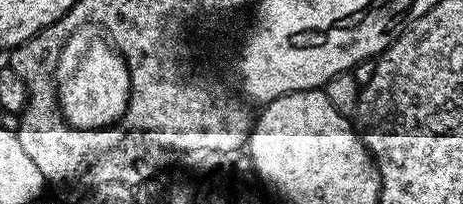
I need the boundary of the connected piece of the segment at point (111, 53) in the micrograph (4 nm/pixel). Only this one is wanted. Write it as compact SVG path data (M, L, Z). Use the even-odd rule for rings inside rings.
M82 29L70 36L66 47L58 59L56 68L58 85L58 105L73 127L78 129L98 129L118 122L130 103L130 70L121 51L98 29Z

